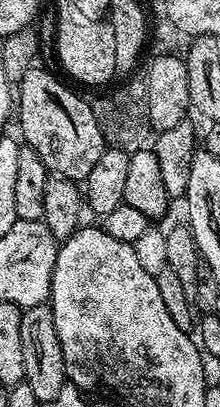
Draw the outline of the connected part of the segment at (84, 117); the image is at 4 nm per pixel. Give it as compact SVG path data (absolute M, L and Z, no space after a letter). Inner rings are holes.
M34 67L23 75L23 83L19 86L19 113L21 109L21 133L25 136L24 144L43 159L45 166L49 168L50 174L65 177L68 181L78 183L84 182L87 175L91 175L91 167L99 163L99 155L106 149L105 140L99 131L99 123L95 123L92 104L84 101L77 93L72 93L66 82L60 76L48 73L45 69Z

